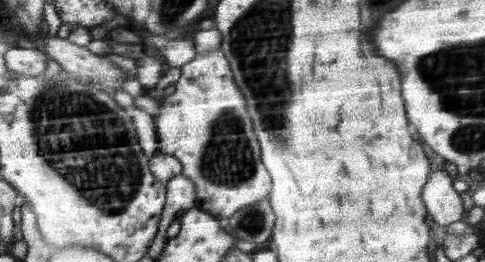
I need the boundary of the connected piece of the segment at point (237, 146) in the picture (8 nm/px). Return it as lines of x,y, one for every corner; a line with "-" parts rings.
221,48
201,56
198,54
193,62
183,66
182,77
175,84
176,91
165,98
161,114
156,121
161,152
173,155
182,161
184,175
192,178
197,185
196,206
216,217
229,218
241,207
265,200
272,190
271,178
261,160
259,141
253,134
249,108
245,108
244,94
241,94
234,81
229,59
223,54

